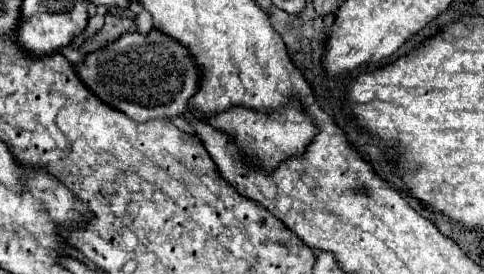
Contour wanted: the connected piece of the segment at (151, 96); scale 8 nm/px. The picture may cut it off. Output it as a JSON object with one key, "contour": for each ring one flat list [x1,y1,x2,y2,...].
{"contour":[[152,30,150,34,124,34,114,44,108,44,102,50,96,50,86,56,84,64,78,64,80,78,86,82,86,86,106,104,110,104,116,110,122,110,136,122,144,122,150,118,168,118,178,116,188,110,188,98,196,92,198,84,198,70,190,58,190,54,180,46,176,40,168,38,166,34]]}

